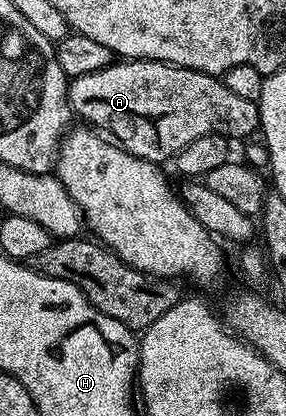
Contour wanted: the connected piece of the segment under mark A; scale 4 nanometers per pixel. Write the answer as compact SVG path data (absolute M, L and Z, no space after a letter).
M121 59L91 75L72 78L67 85L67 101L72 112L76 116L78 113L85 120L82 122L100 127L102 130L110 129L105 131L112 134L122 149L136 157L158 163L165 163L168 157L170 160L195 137L220 135L225 139L250 138L249 135L260 130L263 112L258 102L242 99L239 95L227 91L225 82L220 76L200 73L194 69L183 69L179 65L168 65L165 61L132 59Z

